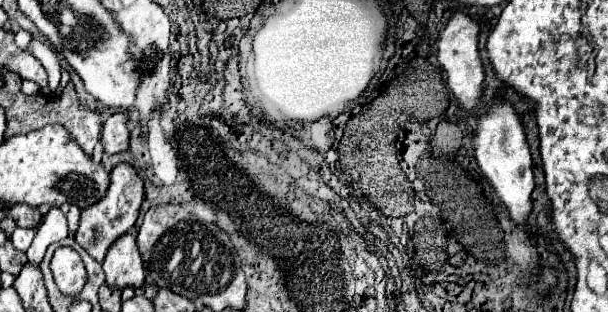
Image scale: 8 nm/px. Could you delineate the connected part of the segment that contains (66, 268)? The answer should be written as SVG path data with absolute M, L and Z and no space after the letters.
M59 247L51 259L51 273L63 295L77 295L87 283L87 271L79 253L71 247Z

